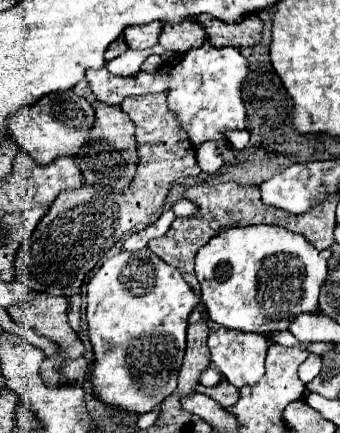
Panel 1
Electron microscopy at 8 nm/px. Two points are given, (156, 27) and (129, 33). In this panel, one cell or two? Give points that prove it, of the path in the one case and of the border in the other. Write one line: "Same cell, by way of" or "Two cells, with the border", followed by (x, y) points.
Same cell, by way of (144, 37)

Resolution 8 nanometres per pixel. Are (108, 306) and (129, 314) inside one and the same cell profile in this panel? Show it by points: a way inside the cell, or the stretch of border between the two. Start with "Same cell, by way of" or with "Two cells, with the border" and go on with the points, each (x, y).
Same cell, by way of (124, 299)

